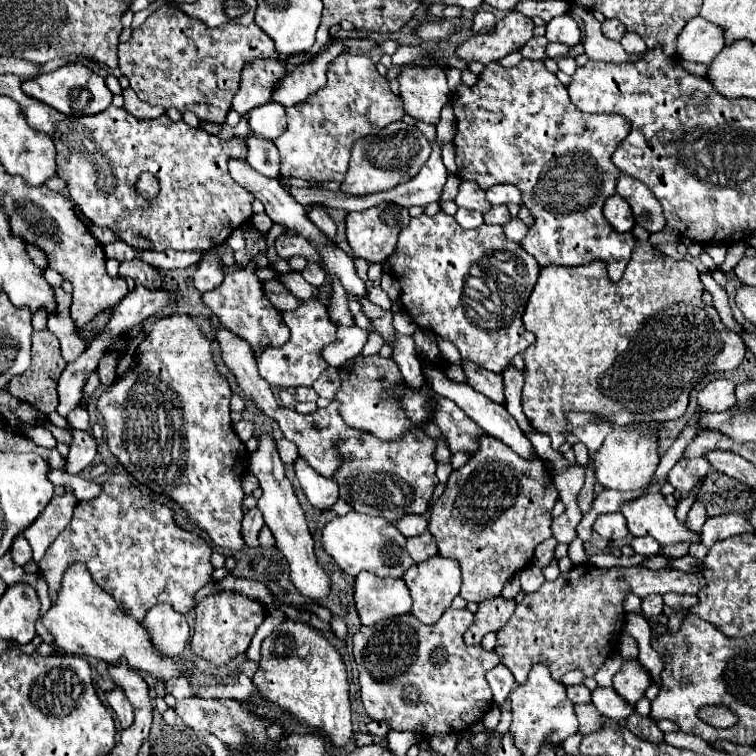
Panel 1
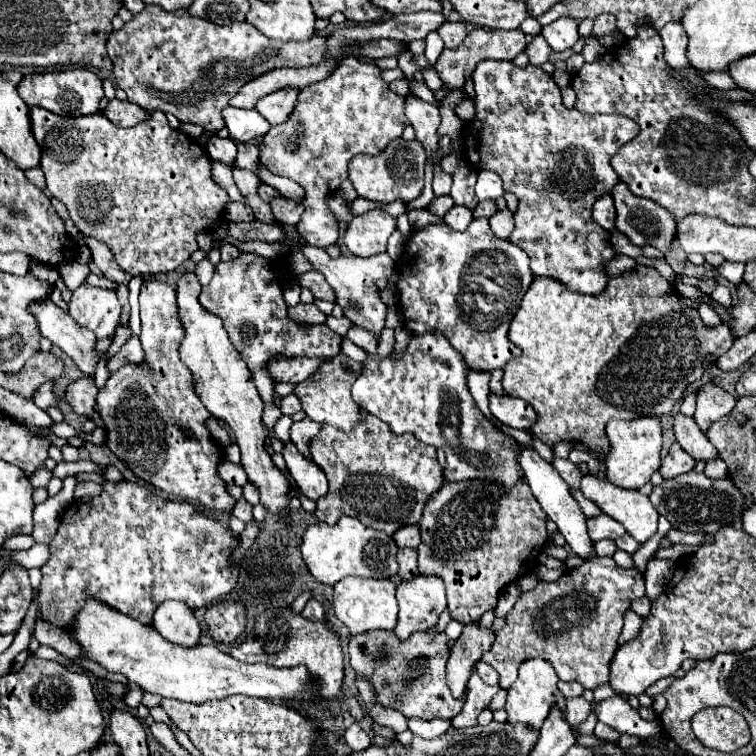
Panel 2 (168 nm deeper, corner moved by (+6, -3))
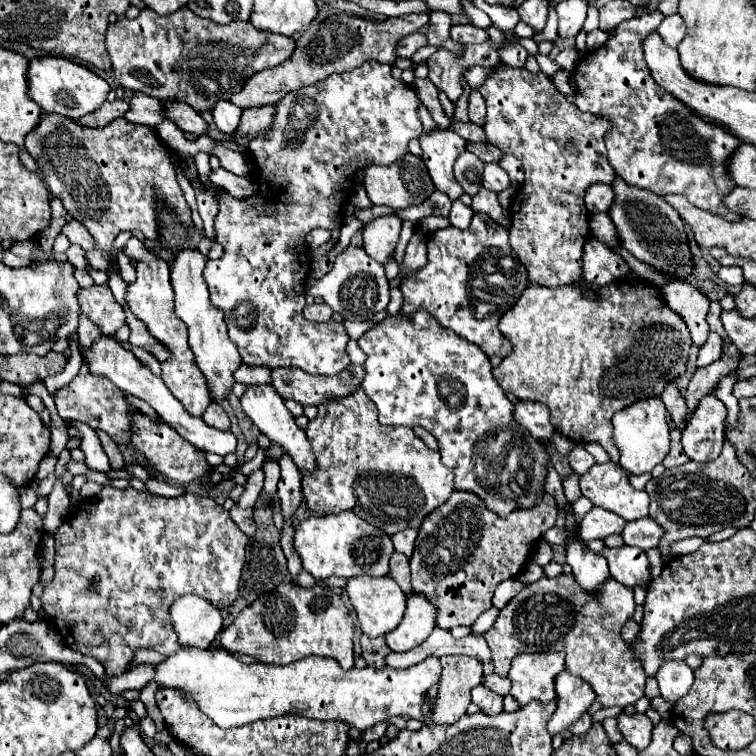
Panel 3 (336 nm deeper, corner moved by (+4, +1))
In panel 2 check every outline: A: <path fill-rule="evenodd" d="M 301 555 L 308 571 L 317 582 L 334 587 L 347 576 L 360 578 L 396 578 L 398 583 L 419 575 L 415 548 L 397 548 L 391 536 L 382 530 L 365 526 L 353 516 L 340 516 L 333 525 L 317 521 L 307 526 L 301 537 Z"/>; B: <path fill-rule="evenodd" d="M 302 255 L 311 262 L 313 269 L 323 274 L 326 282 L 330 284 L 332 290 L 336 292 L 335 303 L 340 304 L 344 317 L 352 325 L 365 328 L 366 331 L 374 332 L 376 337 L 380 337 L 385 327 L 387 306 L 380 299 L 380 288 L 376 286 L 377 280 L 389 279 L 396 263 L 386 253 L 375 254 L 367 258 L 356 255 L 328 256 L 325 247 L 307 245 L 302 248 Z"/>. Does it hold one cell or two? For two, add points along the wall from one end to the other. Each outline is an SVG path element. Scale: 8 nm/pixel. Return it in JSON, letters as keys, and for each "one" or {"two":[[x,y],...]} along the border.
{"A":{"two":[[399,548],[395,555],[397,564],[396,577]]},"B":"one"}

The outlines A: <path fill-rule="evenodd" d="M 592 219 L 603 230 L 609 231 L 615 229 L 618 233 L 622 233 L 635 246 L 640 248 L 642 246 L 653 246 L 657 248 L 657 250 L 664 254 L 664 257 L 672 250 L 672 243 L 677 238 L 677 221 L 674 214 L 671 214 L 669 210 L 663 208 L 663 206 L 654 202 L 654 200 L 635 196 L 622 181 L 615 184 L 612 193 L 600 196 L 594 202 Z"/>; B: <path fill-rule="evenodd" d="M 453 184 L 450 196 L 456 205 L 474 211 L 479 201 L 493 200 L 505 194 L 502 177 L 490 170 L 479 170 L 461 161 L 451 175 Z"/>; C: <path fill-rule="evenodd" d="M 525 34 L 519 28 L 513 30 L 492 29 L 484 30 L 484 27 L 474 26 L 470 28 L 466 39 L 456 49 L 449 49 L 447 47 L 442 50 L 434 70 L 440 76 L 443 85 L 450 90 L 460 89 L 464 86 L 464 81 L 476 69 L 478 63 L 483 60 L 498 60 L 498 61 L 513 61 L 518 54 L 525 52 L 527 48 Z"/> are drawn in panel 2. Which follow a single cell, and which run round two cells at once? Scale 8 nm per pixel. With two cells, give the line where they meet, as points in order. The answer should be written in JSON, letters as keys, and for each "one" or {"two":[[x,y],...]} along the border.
{"A":{"two":[[611,193],[615,208],[615,228]]},"B":{"two":[[478,171],[474,185],[474,193],[478,201]]},"C":"one"}

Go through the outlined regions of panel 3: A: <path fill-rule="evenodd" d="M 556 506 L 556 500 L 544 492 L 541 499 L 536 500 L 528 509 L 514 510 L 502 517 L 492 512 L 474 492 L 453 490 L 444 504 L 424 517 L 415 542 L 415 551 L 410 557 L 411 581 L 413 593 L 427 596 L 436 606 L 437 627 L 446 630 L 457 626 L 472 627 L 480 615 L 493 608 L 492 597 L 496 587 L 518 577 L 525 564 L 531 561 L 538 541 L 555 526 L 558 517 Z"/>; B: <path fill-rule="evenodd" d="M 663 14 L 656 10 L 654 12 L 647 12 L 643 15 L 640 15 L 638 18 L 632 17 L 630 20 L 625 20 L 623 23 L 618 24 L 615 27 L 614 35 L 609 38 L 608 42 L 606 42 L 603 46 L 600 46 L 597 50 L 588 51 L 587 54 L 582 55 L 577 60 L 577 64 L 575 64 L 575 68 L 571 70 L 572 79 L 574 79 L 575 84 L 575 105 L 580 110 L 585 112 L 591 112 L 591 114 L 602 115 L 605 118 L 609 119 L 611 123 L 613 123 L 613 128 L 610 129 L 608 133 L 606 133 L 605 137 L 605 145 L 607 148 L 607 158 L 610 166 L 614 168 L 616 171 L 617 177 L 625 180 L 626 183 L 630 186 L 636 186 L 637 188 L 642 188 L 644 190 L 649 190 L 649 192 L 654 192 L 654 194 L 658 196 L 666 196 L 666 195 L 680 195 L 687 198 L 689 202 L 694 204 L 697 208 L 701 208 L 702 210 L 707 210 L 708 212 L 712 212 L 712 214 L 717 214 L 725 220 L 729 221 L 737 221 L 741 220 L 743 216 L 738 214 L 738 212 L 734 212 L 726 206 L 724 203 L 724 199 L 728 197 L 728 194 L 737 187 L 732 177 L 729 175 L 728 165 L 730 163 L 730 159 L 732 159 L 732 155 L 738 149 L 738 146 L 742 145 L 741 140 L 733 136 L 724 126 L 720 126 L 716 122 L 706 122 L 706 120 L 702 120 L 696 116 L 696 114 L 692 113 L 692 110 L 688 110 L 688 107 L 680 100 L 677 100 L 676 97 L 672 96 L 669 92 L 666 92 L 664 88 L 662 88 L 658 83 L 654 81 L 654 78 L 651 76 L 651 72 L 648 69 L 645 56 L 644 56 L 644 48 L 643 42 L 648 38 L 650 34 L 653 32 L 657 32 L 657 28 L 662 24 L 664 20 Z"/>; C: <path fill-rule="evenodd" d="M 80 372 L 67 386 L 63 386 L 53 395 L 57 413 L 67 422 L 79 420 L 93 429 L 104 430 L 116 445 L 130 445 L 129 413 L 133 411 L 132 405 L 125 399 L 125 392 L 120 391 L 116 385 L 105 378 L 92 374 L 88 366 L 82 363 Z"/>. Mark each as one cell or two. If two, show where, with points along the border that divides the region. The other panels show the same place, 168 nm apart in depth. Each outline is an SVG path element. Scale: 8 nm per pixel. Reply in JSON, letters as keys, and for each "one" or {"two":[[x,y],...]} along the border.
{"A":"one","B":"one","C":"one"}

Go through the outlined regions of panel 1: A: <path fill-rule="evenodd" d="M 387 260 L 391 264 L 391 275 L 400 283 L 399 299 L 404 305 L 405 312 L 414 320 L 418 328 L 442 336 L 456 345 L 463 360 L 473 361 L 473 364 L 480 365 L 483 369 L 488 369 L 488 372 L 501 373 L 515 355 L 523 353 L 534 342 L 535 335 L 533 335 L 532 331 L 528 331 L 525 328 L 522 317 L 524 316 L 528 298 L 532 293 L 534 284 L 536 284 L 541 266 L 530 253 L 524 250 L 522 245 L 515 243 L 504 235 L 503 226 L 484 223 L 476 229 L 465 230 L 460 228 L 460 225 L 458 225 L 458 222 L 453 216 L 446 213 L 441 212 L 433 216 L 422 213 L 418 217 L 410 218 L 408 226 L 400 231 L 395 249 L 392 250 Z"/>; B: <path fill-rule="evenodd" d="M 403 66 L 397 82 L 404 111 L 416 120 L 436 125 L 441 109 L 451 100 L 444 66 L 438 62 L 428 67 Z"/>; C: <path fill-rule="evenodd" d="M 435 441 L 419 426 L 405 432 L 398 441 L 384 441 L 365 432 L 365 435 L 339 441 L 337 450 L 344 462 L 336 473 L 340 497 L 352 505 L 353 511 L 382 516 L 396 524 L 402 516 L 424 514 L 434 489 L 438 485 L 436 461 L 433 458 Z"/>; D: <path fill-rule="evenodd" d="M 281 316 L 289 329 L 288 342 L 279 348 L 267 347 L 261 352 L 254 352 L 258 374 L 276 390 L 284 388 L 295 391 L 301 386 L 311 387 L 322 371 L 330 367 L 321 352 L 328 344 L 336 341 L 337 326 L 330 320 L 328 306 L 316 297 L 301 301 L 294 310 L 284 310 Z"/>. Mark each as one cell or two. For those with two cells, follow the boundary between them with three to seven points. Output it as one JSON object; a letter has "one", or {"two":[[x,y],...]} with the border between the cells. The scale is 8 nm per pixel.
{"A":"one","B":"one","C":"one","D":"one"}

